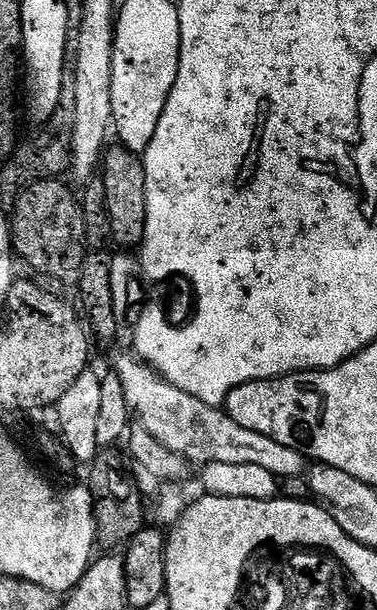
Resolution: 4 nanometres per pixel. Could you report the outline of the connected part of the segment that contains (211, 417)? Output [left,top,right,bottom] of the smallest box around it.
[112,354,308,480]

